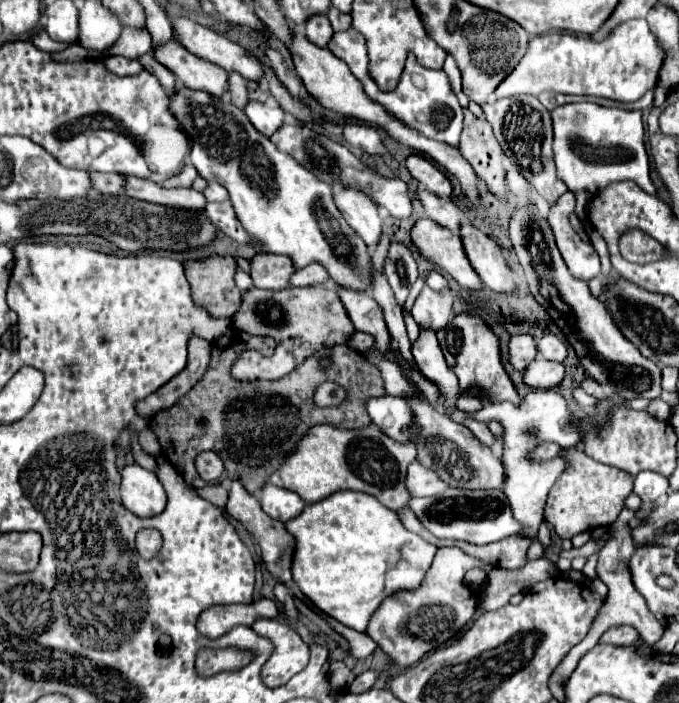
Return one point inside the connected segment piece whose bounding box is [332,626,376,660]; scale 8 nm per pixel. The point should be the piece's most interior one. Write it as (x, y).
(360, 645)

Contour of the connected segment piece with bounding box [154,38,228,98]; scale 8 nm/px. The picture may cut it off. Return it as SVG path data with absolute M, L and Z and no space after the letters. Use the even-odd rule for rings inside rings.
M174 38L160 46L154 56L160 64L172 70L186 88L210 92L214 98L222 98L226 94L228 74L222 68L194 56L192 52L186 52L186 48L182 48L182 44Z

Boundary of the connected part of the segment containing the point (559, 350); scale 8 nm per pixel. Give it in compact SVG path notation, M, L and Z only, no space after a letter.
M544 334L538 342L536 342L538 354L544 356L546 360L554 360L554 362L562 362L568 354L568 346L566 342L562 342L558 336L554 334Z

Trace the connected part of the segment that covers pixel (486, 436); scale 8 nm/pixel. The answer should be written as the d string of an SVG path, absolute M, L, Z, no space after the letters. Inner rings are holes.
M464 420L464 424L474 432L474 436L478 436L486 446L492 446L496 440L500 440L500 438L496 438L490 430L488 430L488 426L486 424L482 424L482 422L474 422L474 420Z

